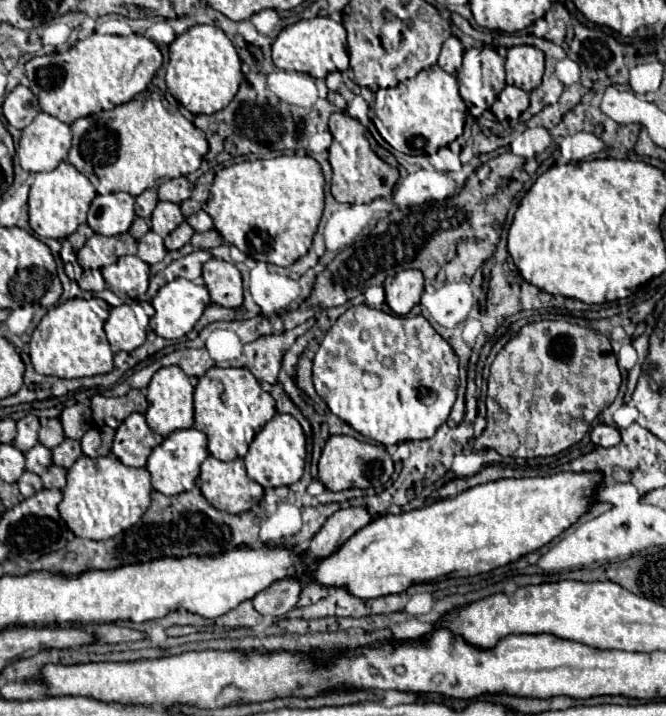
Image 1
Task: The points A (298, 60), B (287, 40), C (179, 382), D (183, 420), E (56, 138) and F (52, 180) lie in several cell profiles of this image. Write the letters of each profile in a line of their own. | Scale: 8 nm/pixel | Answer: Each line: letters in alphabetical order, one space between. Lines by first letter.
A B
C D
E
F

